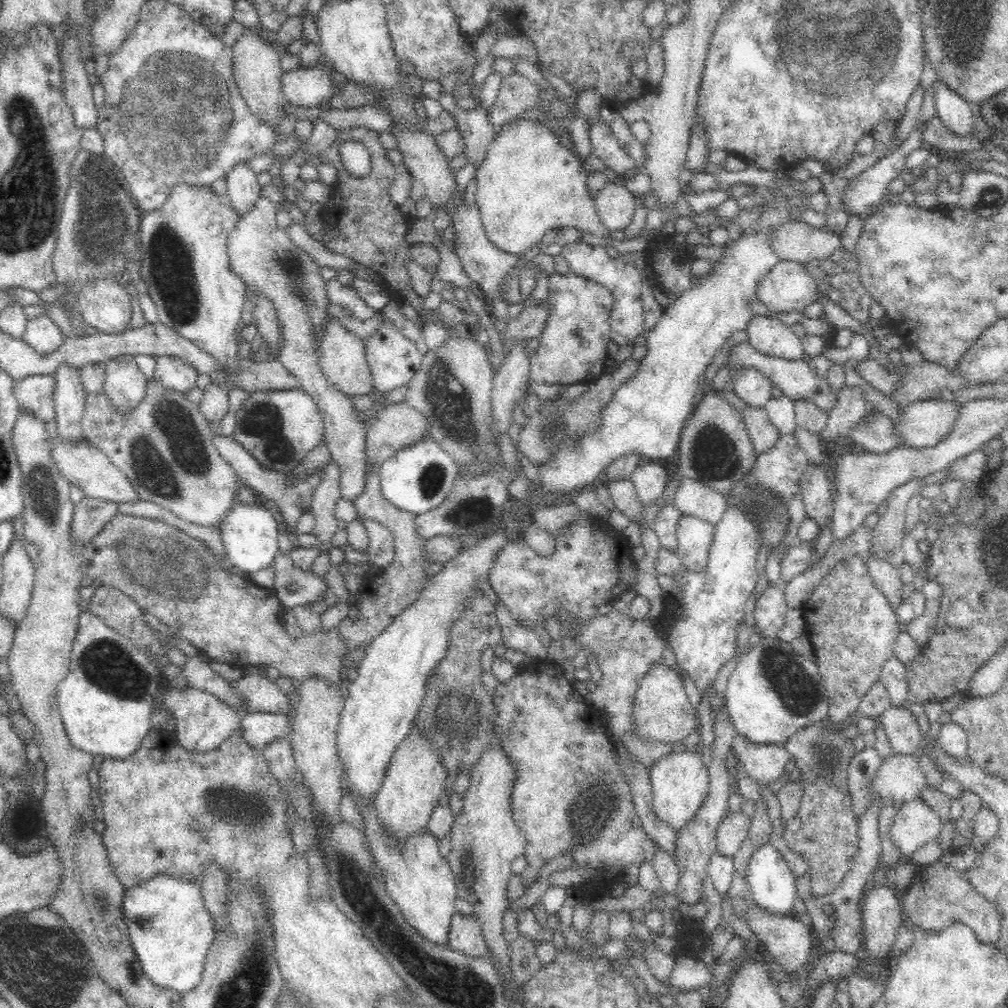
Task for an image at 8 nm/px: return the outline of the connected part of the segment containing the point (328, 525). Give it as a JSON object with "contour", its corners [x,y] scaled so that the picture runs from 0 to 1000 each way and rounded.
{"contour":[[[327,456],[323,460],[322,472],[317,478],[317,482],[313,482],[313,488],[310,492],[309,504],[312,512],[312,526],[310,531],[313,531],[315,535],[315,550],[323,548],[325,544],[330,543],[329,538],[333,528],[336,528],[335,516],[331,512],[331,506],[337,490],[337,465],[331,457]]]}

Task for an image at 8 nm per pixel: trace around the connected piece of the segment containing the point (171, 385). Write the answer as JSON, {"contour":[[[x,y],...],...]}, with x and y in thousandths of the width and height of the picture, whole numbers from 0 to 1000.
{"contour":[[[153,353],[155,362],[152,373],[167,386],[180,391],[194,384],[195,367],[180,355],[173,353]]]}

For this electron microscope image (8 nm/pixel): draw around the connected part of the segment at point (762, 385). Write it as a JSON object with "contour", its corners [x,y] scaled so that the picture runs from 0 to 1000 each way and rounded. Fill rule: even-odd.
{"contour":[[[747,365],[726,370],[723,382],[730,394],[746,405],[758,406],[766,395],[764,377]]]}

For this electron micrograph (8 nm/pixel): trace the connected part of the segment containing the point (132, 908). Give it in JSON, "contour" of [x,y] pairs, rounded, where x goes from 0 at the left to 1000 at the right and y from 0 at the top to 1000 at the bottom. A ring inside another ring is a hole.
{"contour":[[[167,867],[153,869],[149,873],[124,883],[121,904],[130,938],[133,940],[133,946],[139,953],[143,966],[158,979],[179,987],[192,982],[200,972],[202,955],[213,925],[210,910],[199,889],[199,873],[180,873]]]}

